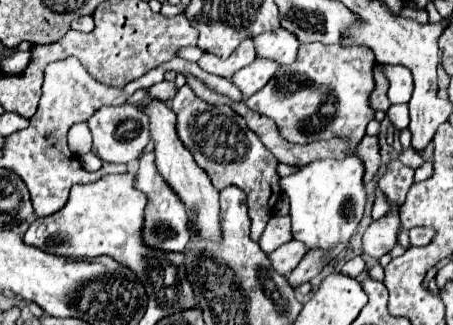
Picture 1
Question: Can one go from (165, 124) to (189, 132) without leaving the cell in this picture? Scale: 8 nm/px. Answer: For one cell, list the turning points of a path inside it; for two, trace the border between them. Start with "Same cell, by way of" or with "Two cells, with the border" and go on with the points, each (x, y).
Two cells, with the border (169, 104), (171, 110), (176, 114), (175, 128), (179, 140), (191, 152), (197, 166), (207, 173), (213, 186), (219, 188)

